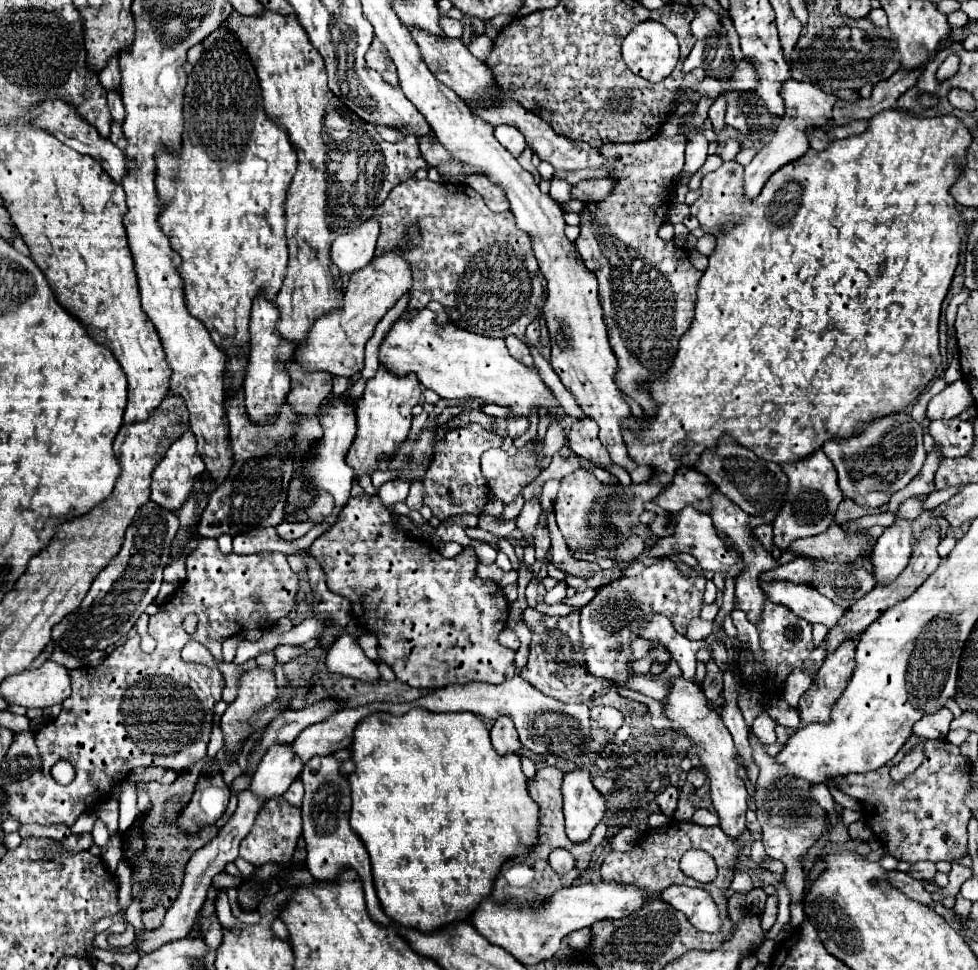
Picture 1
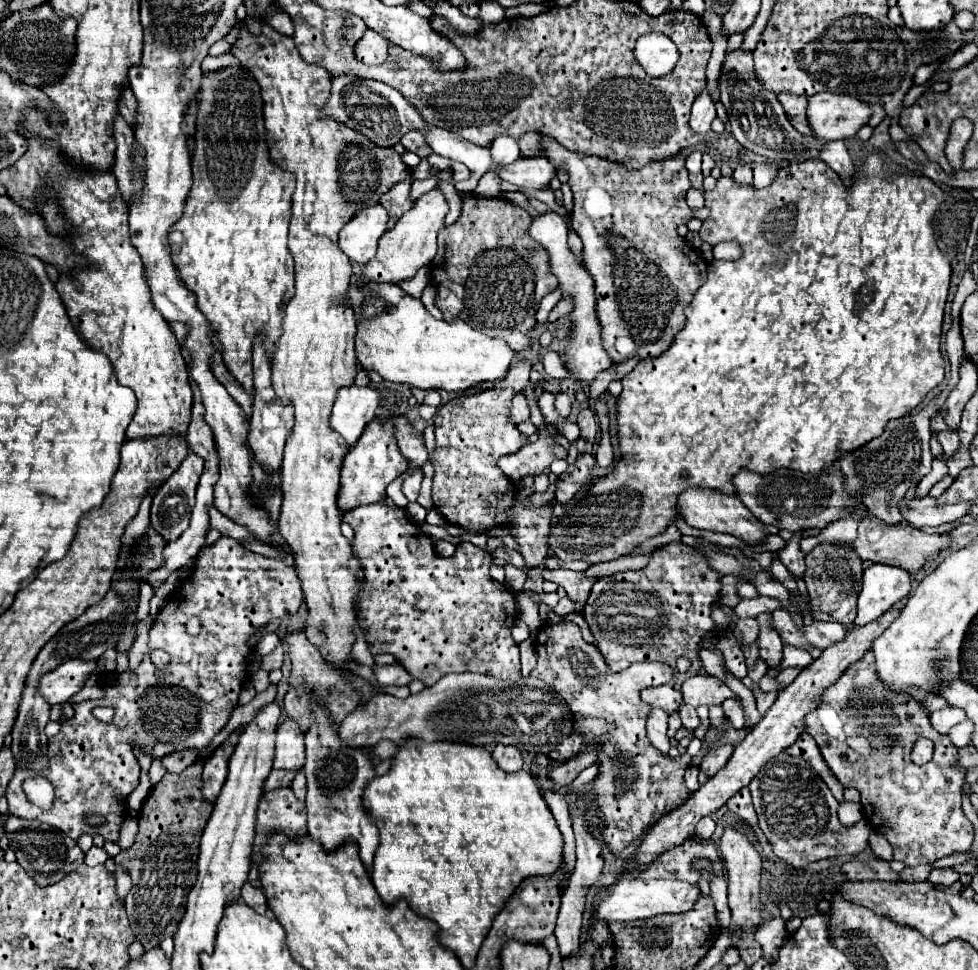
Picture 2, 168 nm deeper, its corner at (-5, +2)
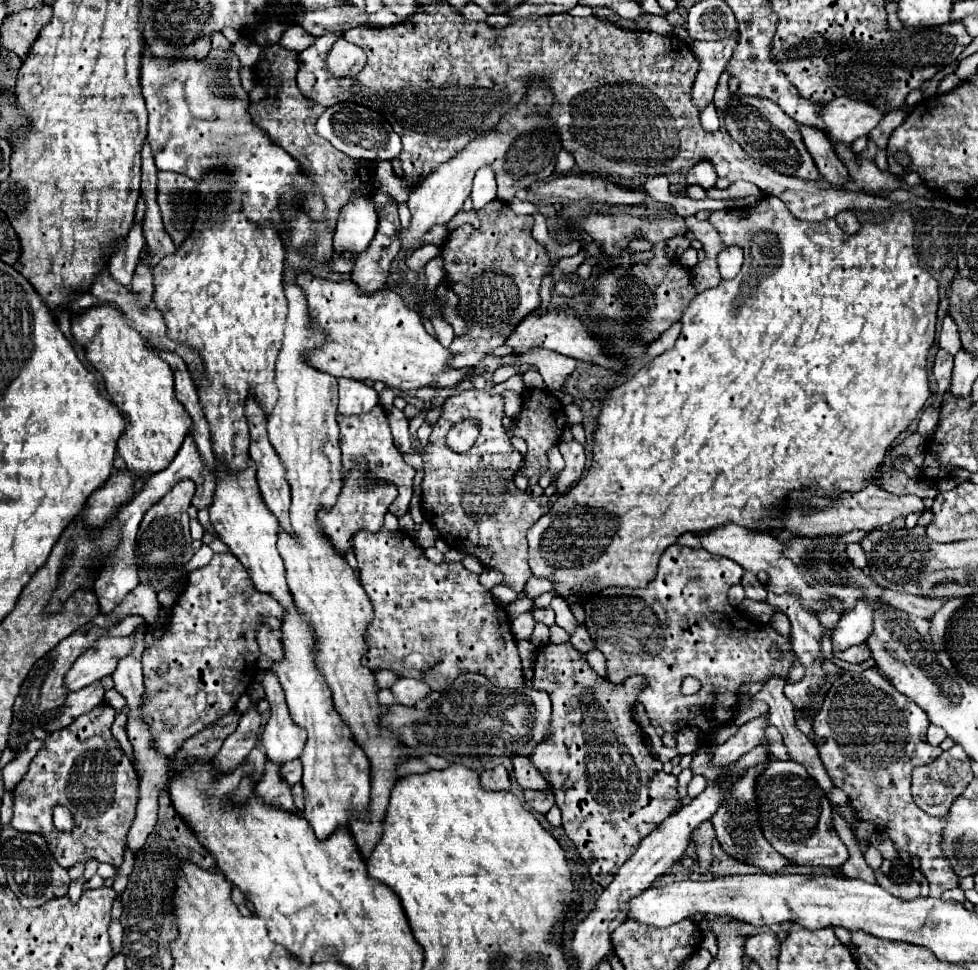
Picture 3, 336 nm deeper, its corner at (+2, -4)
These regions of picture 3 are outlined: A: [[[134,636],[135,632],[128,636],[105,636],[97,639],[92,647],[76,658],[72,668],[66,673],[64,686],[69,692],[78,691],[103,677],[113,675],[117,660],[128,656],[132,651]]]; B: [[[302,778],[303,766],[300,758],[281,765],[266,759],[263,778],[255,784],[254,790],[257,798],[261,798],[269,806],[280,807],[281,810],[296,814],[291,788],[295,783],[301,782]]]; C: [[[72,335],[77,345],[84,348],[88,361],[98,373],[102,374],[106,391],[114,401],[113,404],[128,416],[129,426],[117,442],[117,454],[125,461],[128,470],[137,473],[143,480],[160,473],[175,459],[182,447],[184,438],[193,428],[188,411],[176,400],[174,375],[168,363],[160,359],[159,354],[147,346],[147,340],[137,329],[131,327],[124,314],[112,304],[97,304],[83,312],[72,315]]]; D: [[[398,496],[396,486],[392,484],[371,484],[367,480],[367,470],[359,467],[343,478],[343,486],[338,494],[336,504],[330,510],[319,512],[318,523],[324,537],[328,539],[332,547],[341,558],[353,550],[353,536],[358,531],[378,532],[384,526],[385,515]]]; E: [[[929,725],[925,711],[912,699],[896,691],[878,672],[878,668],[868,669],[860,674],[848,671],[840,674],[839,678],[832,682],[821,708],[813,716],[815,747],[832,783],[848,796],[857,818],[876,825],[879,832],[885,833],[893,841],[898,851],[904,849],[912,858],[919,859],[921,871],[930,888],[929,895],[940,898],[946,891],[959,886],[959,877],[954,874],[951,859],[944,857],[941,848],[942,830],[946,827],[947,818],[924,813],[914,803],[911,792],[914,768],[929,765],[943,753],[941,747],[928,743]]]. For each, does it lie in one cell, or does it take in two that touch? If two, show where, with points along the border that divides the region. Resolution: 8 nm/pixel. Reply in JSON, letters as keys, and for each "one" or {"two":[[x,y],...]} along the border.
{"A":"one","B":{"two":[[280,765],[280,776],[290,788]]},"C":"one","D":"one","E":"one"}

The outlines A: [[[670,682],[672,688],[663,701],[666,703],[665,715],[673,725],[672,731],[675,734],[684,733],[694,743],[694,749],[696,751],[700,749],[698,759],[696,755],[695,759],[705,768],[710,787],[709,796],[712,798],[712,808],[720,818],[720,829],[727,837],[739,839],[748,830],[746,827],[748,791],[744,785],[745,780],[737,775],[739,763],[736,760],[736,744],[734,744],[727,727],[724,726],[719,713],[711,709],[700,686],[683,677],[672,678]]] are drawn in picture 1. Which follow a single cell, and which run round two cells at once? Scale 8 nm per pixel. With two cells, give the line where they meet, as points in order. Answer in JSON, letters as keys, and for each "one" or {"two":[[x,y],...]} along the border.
{"A":"one"}

